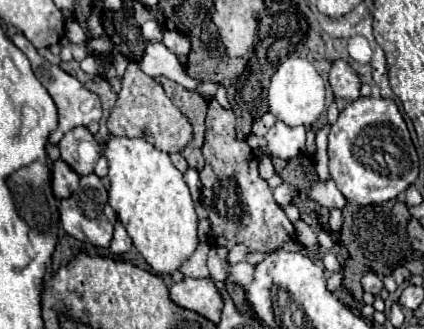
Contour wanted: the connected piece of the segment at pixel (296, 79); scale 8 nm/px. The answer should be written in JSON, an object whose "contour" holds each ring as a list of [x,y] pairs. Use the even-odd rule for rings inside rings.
{"contour":[[[290,55],[280,63],[280,67],[276,69],[276,73],[270,79],[268,111],[290,127],[296,127],[296,125],[308,127],[308,125],[314,125],[318,121],[320,113],[324,111],[324,93],[326,93],[324,81],[318,75],[318,71],[314,69],[314,65],[304,57]]]}

